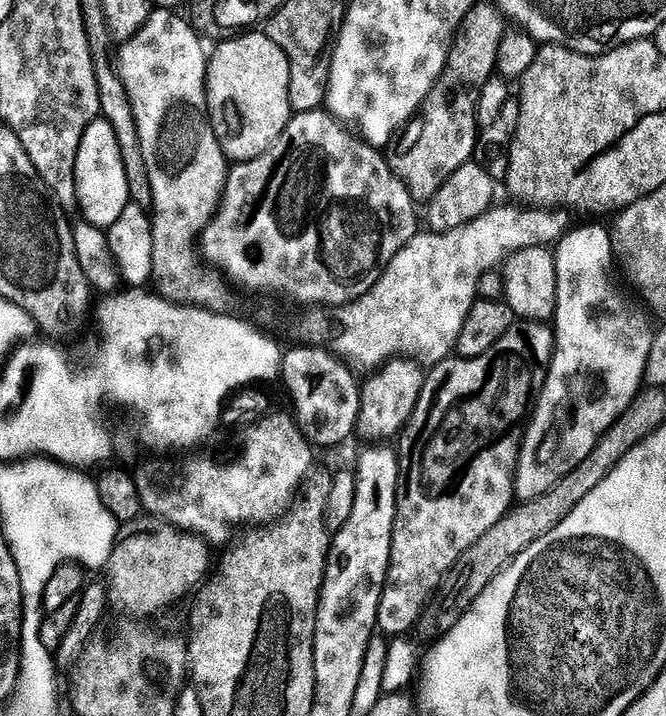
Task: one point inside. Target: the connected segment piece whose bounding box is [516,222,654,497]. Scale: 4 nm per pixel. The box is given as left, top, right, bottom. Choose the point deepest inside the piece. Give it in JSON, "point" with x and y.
{"point":[602,343]}

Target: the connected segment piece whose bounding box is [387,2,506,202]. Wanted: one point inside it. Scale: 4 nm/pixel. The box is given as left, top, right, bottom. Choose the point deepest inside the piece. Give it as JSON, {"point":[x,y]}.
{"point":[445,131]}

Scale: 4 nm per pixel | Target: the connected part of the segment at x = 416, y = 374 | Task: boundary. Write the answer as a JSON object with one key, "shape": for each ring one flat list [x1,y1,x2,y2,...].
{"shape":[[406,358,391,363,373,375,376,377,365,386,364,396,359,397,360,416,355,424,358,436,364,440,374,440,370,442,392,442,388,440,395,441,409,427,425,386,426,372,423,370,415,359]]}

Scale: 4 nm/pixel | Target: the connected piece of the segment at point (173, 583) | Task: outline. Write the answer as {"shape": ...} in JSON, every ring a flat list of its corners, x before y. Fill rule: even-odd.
{"shape":[[147,518,140,520,132,529,125,531,117,539,115,548,112,549,112,557,108,563,110,578,106,580,108,587,108,603,117,613,129,614,132,612,148,612,154,607,159,610,171,609,175,600,183,598,187,592,195,593,204,584,209,575,208,568,208,544,203,535,193,531,184,531,166,519]]}

